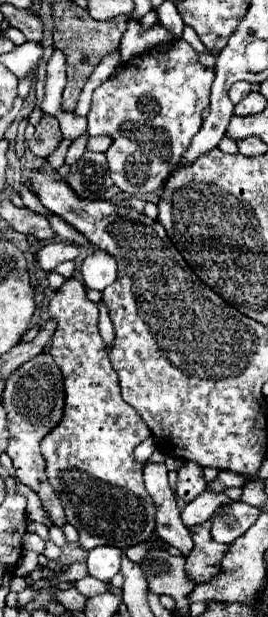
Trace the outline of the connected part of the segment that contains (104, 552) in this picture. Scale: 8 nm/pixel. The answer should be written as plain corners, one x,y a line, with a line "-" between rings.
95,547
93,551
89,551
89,557
87,557
89,575
93,575
103,583
109,583
119,573
119,565
121,565
119,555
121,555
121,549
117,547

